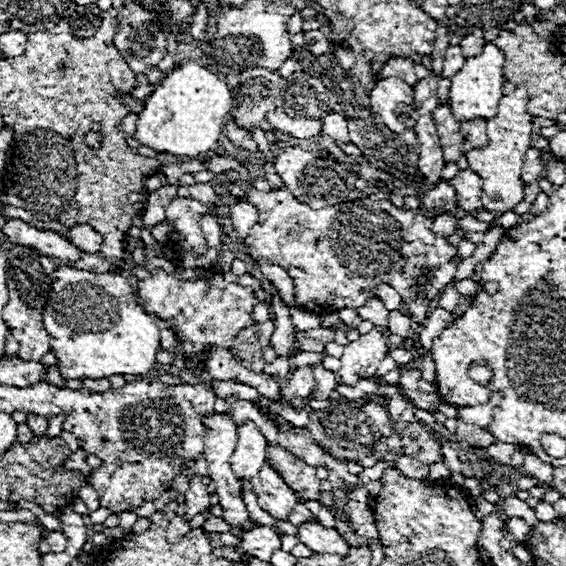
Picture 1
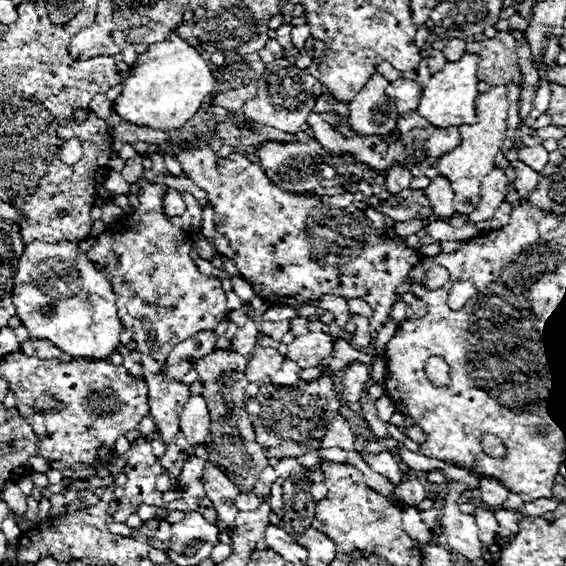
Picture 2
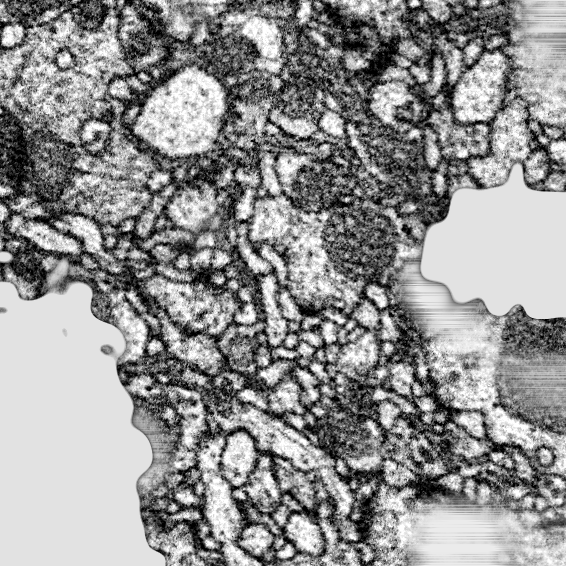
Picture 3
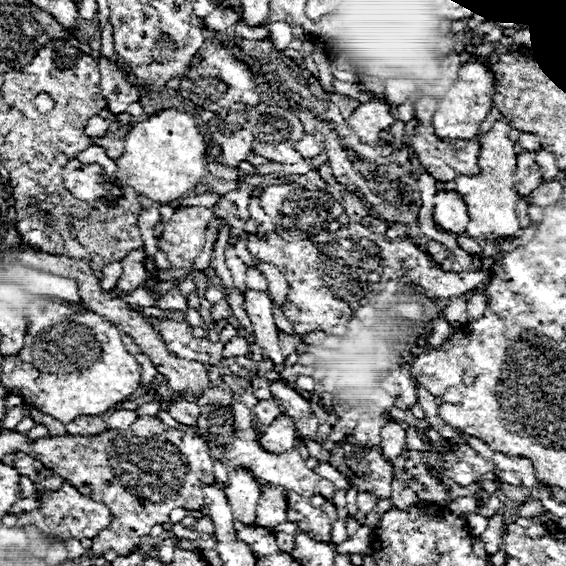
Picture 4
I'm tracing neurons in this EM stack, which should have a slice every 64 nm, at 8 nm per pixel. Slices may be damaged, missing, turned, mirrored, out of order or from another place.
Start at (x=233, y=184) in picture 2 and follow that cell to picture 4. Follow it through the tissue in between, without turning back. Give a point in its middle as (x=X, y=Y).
(x=329, y=277)

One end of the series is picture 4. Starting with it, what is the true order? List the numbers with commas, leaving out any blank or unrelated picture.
4, 3, 1, 2

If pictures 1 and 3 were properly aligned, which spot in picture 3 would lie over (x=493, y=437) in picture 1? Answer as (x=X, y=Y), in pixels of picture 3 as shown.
(x=483, y=445)

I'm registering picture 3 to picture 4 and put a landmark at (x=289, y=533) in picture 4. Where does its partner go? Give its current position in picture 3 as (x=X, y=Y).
(x=282, y=503)

